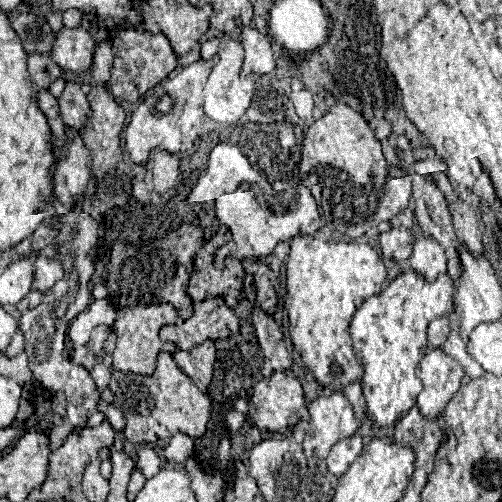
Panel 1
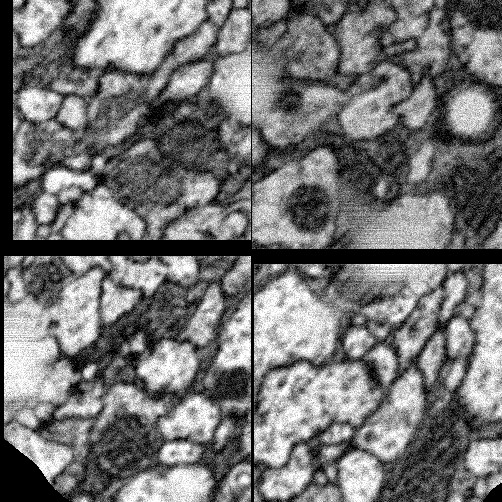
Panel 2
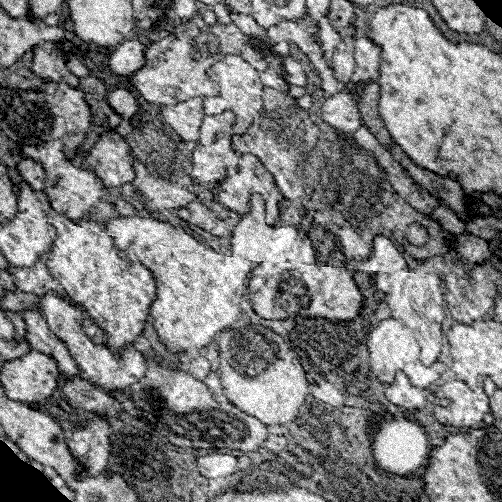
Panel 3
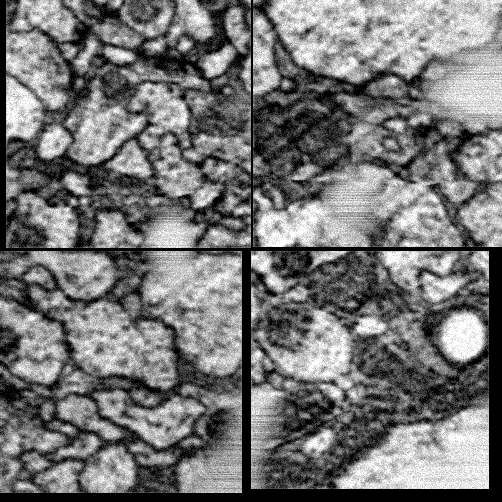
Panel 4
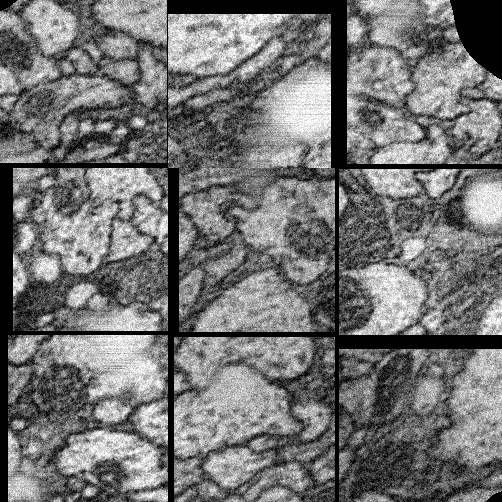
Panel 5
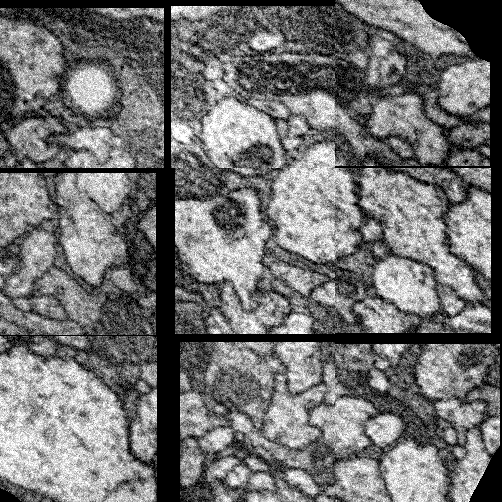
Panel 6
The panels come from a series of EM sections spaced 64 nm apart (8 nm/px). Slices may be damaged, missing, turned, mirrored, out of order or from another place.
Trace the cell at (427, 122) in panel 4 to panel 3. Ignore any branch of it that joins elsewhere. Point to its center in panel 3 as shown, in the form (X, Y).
(450, 222)

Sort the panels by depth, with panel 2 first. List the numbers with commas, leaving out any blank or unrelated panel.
2, 1, 5, 3, 4, 6

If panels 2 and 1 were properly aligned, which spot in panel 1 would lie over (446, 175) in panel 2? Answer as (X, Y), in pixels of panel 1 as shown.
(326, 82)

